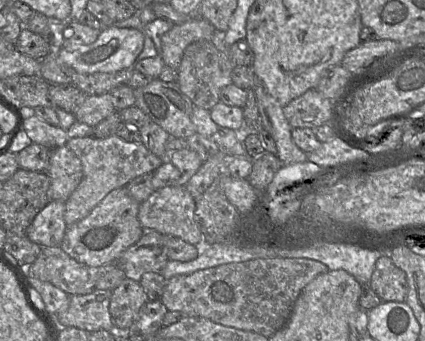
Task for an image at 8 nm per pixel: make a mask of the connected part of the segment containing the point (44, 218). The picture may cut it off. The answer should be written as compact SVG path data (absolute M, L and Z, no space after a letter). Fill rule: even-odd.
M50 201L26 229L26 237L41 247L60 246L67 225L64 220L65 201Z

